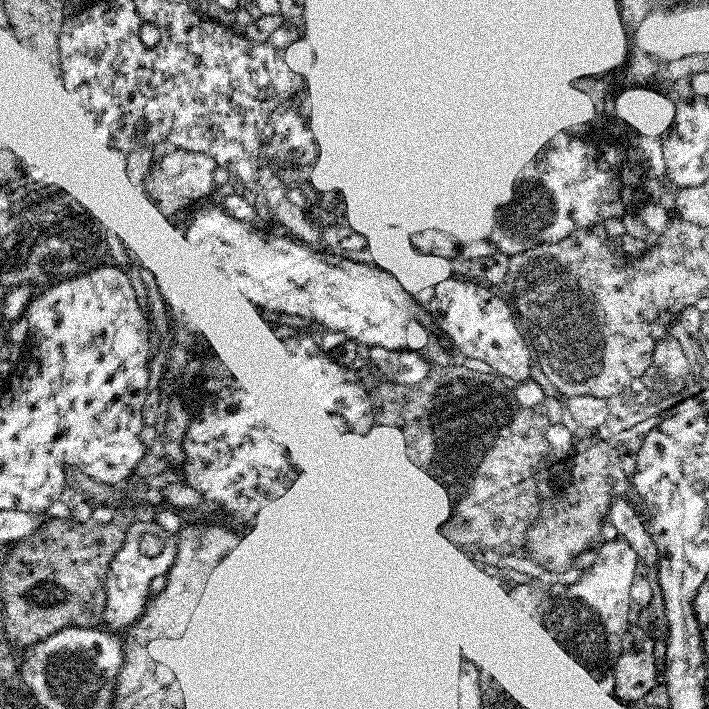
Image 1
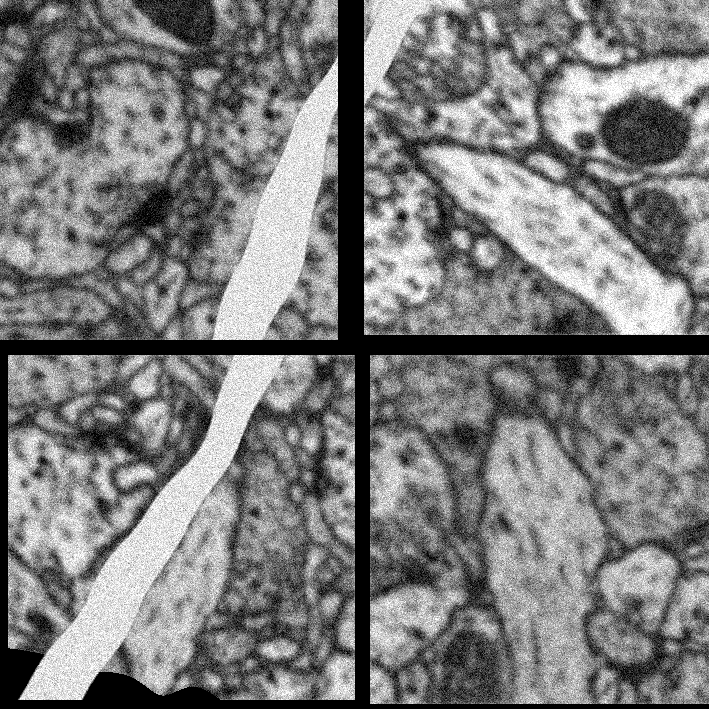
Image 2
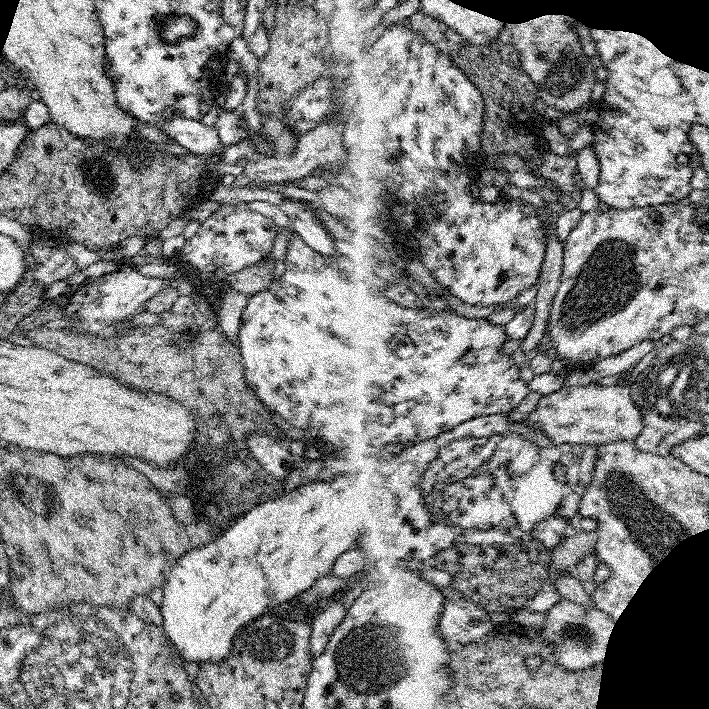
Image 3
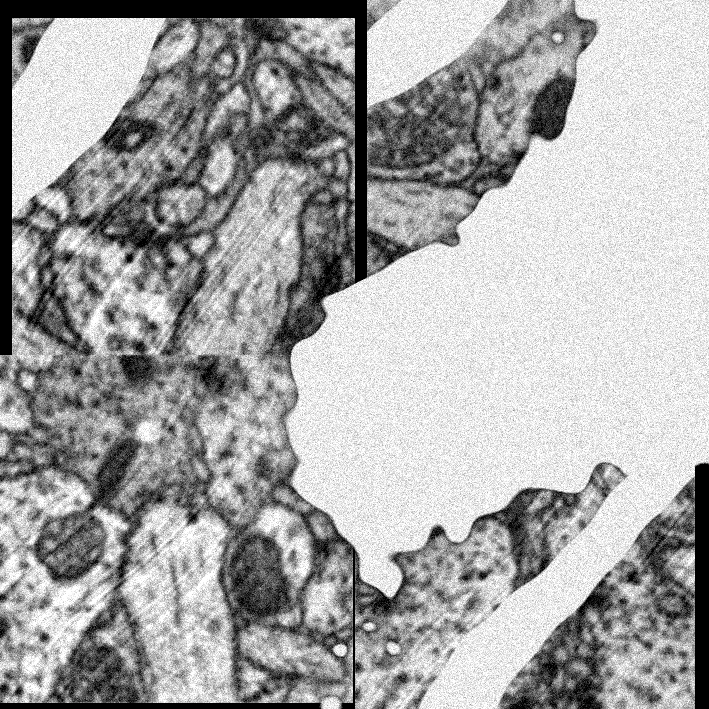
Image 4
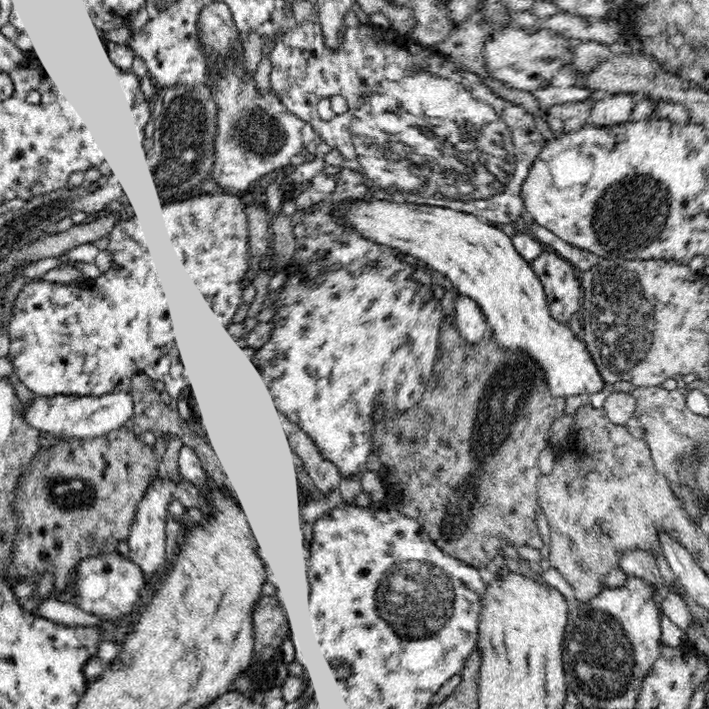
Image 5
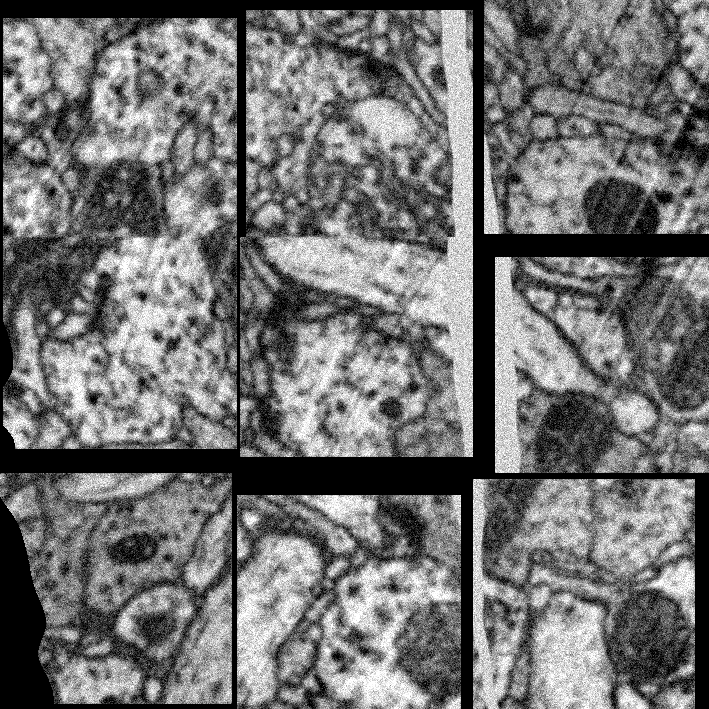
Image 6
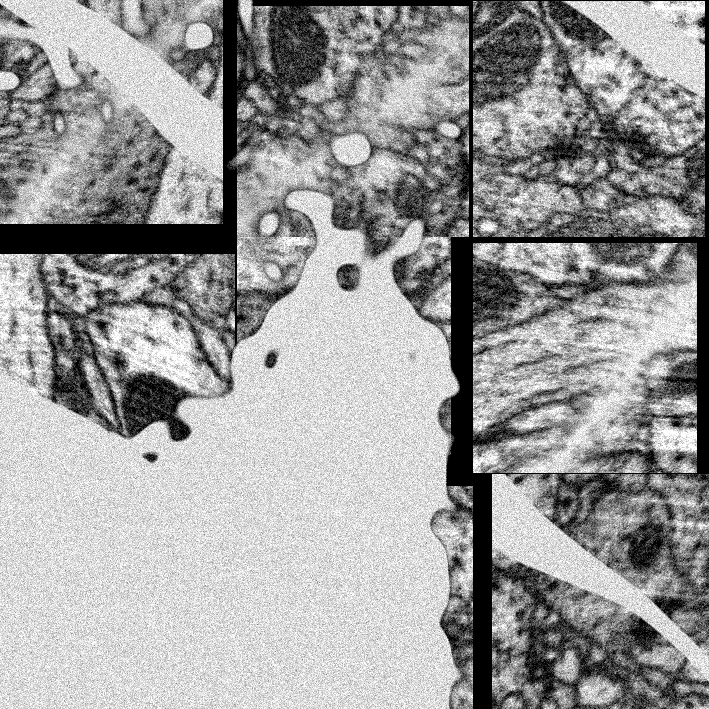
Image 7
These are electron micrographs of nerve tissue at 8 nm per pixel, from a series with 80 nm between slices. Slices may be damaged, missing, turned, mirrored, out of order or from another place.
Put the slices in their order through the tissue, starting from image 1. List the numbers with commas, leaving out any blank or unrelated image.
1, 6, 5, 4, 7, 2, 3

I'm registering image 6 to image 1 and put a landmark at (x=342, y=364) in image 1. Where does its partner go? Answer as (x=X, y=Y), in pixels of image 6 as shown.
(x=393, y=342)

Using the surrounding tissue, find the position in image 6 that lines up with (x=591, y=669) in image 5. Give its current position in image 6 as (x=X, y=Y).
(x=641, y=647)

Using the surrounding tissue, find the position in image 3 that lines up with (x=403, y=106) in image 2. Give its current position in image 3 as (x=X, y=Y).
(x=422, y=454)

